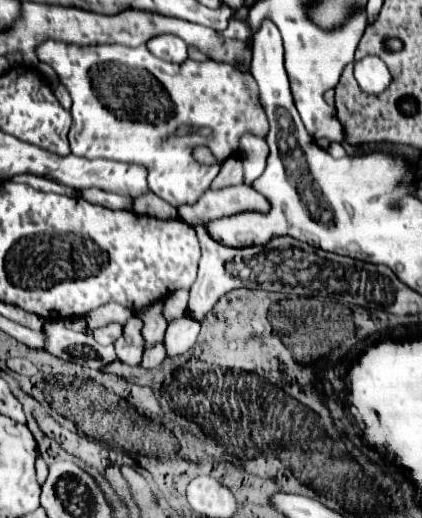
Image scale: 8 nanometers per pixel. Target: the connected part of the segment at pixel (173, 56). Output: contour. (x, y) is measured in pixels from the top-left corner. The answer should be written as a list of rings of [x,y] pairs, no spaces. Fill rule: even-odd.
[[[162,34],[162,36],[156,36],[156,38],[150,38],[146,42],[146,48],[156,56],[156,58],[162,58],[166,62],[184,62],[188,58],[186,50],[186,42],[182,38],[176,38],[174,34]]]

